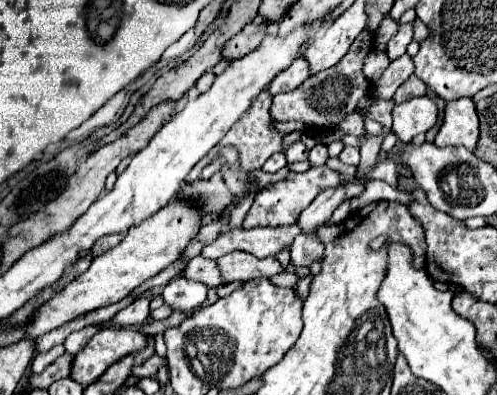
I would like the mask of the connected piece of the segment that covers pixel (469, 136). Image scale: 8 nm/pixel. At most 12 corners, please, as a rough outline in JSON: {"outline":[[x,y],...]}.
{"outline":[[471,99],[447,103],[437,147],[475,151],[479,119]]}

